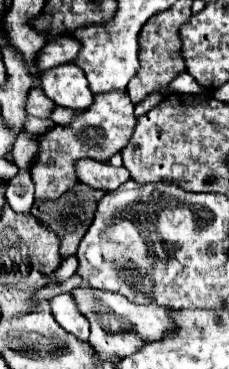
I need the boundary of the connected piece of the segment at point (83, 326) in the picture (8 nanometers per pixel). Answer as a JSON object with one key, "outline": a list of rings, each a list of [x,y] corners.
{"outline":[[[60,294],[50,300],[50,312],[58,320],[58,324],[74,334],[78,340],[87,340],[90,335],[90,323],[82,314],[78,314],[78,308],[70,298],[70,294]]]}

